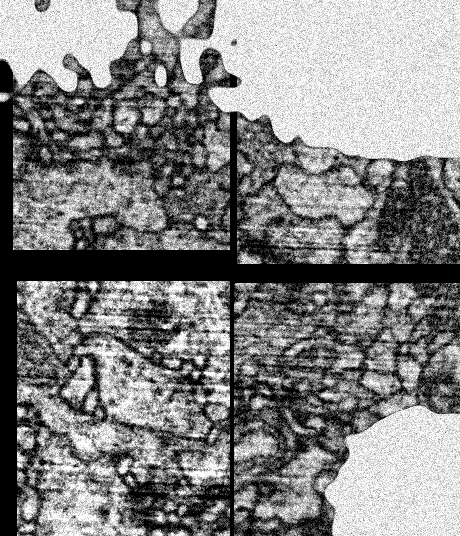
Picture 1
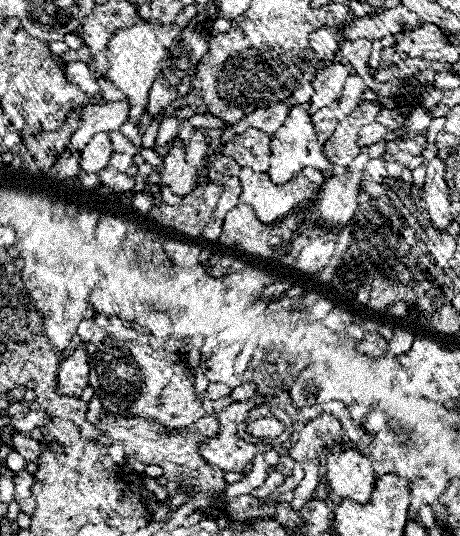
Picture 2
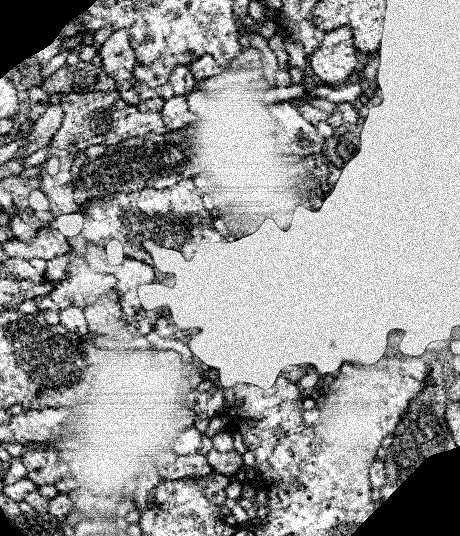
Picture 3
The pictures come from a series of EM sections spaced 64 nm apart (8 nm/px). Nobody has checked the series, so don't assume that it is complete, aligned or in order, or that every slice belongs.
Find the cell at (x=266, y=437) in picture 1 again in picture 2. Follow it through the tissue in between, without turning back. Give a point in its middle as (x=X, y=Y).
(x=265, y=426)

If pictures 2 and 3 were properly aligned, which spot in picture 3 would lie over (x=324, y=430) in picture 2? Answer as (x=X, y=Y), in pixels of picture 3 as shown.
(x=319, y=103)

